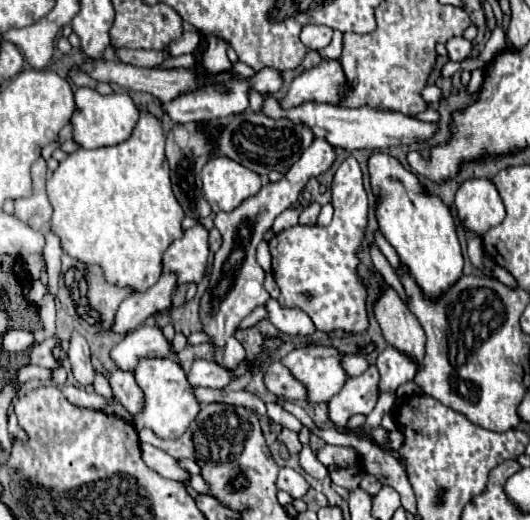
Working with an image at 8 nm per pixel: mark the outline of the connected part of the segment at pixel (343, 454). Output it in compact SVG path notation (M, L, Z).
M325 446L319 454L317 454L319 462L323 462L325 466L337 464L339 468L351 466L359 462L359 456L355 452L355 448L339 448L339 446Z

